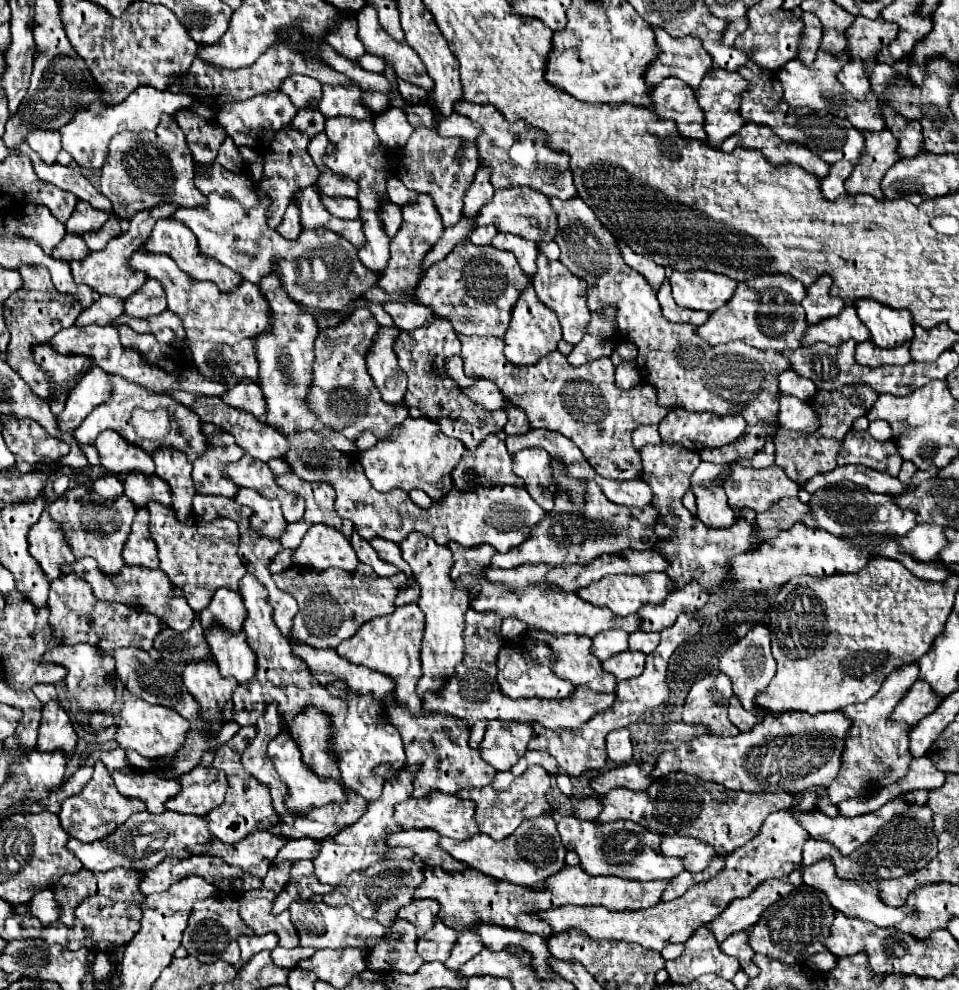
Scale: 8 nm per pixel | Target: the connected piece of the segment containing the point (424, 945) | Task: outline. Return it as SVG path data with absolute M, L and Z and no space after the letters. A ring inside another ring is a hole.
M438 920L434 928L418 940L418 954L424 958L424 962L434 962L434 960L446 962L450 958L456 938L458 938L456 930L450 930Z

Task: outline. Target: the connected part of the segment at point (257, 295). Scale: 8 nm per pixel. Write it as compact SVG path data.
M134 252L130 258L130 266L134 270L140 270L148 274L150 278L156 278L168 296L168 308L182 320L186 338L190 342L200 340L212 340L220 344L236 344L242 338L256 338L258 334L264 334L272 328L272 312L262 296L260 288L252 282L242 282L232 292L224 294L214 286L214 282L198 282L192 280L186 272L178 270L176 262L166 258L166 254L138 254Z

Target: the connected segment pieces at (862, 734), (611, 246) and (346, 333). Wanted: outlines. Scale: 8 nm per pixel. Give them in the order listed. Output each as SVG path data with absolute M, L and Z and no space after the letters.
M906 666L902 674L892 674L892 678L888 678L888 682L882 684L882 690L878 690L874 698L870 698L864 704L852 704L844 708L844 716L850 718L852 726L846 734L840 772L834 778L834 782L828 788L824 788L832 804L840 804L842 800L864 796L878 786L886 786L886 778L882 778L884 770L890 770L890 782L906 774L908 764L912 760L910 754L906 754L910 724L892 722L890 712L894 710L902 694L914 684L914 680L918 680L918 666Z
M574 196L570 200L550 198L552 210L558 216L558 232L554 242L560 246L560 262L576 276L586 280L588 284L588 308L590 310L602 310L604 306L616 306L618 308L618 328L622 338L632 342L638 348L636 366L642 374L644 382L650 382L658 386L658 402L664 406L682 406L690 412L710 412L720 416L742 416L746 420L746 430L750 430L756 422L766 422L770 428L770 436L766 438L766 444L762 452L756 452L752 458L740 458L736 464L750 466L750 468L766 468L774 464L774 434L778 430L778 374L788 368L786 358L782 358L776 350L758 350L750 348L744 342L728 342L722 346L710 346L706 340L698 338L694 332L694 324L672 324L666 322L660 314L660 306L656 300L656 292L650 288L650 284L630 266L624 264L618 242L614 236L598 222L594 212L584 204L580 196Z
M358 308L346 322L318 332L314 342L314 382L308 390L306 406L328 428L356 440L364 430L370 430L378 440L384 440L396 426L410 418L406 404L388 404L380 398L374 380L366 370L366 354L380 330L374 314L368 308Z

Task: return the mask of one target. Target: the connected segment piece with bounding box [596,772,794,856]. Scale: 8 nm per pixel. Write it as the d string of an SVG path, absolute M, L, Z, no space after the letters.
M674 772L654 780L652 786L642 792L628 788L610 790L610 794L602 798L604 810L596 822L604 824L622 818L638 822L662 836L694 836L708 842L720 856L726 856L750 842L768 814L792 806L792 800L792 794L746 794L726 790L726 786L716 782L704 782L700 778Z

